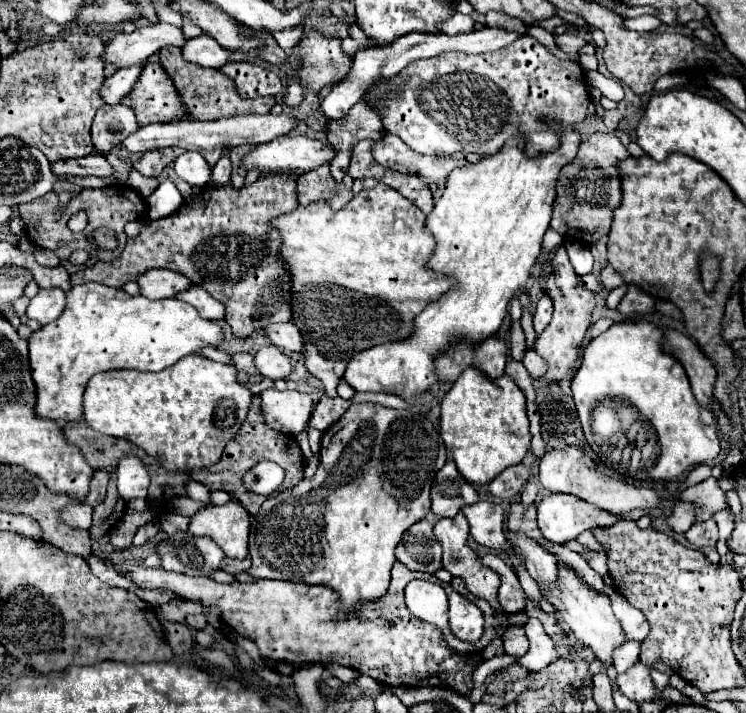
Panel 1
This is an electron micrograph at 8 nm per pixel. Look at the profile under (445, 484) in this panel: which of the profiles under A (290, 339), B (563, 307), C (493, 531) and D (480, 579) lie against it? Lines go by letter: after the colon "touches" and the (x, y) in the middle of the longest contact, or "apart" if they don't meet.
A: apart
B: apart
C: touches (468, 503)
D: touches (449, 517)

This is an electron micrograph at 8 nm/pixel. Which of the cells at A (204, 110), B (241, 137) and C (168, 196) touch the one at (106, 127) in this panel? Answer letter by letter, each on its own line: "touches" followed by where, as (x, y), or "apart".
A: apart
B: touches (128, 134)
C: apart

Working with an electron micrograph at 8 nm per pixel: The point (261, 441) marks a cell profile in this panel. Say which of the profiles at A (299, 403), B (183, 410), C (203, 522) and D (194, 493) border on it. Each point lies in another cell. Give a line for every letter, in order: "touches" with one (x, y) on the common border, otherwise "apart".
A: touches (267, 424)
B: touches (228, 440)
C: touches (247, 511)
D: touches (201, 484)

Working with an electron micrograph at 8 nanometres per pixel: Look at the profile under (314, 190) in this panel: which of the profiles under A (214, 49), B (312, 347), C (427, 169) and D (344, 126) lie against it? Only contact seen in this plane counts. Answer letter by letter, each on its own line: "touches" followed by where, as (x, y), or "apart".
A: apart
B: touches (313, 201)
C: apart
D: touches (332, 176)

